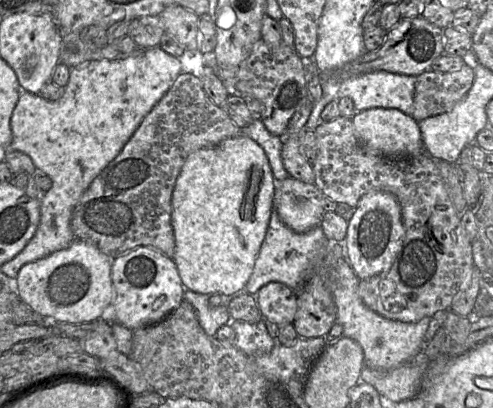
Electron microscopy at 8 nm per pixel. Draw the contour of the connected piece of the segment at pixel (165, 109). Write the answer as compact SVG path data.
M181 73L144 117L121 152L95 177L75 205L70 226L77 240L86 241L110 258L118 258L139 246L152 247L173 259L175 237L171 222L172 193L187 157L202 148L243 134L230 117L207 96L202 81L192 73Z

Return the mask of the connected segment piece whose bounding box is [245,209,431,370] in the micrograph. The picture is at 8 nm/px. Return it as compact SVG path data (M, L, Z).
M273 209L267 232L259 253L257 255L253 273L246 284L245 291L256 296L258 291L271 282L279 282L294 291L300 291L307 281L316 273L325 273L336 306L336 323L343 328L343 336L355 340L362 348L364 354L364 367L378 370L389 370L405 364L415 358L422 350L424 335L428 329L431 317L424 317L417 322L402 322L385 318L369 309L362 301L358 285L360 279L345 259L343 242L329 241L320 226L306 233L296 233L287 227L277 212Z

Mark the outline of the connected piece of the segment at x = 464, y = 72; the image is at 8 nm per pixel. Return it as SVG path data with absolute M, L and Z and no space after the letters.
M467 53L466 64L459 70L424 71L416 76L412 117L420 122L450 111L462 100L474 81L474 54Z

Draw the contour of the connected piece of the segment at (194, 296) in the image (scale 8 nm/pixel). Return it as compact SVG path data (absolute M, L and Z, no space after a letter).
M186 290L183 294L183 300L194 307L199 323L205 333L209 336L215 336L221 326L230 324L231 319L227 306L210 307L209 297L209 295L195 293L190 290Z

